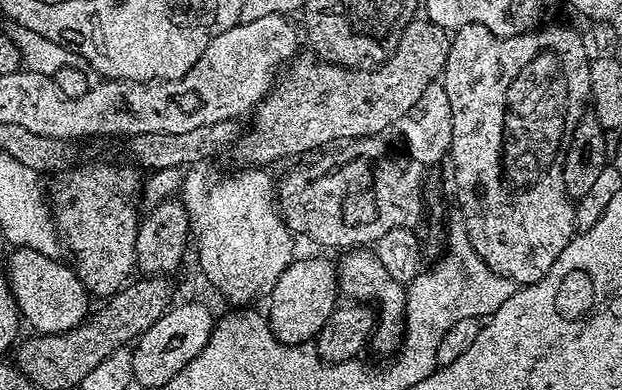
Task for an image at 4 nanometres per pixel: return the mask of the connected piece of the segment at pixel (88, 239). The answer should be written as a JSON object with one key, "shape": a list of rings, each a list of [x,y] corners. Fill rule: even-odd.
{"shape":[[[79,164],[69,170],[66,177],[54,189],[52,197],[52,212],[54,227],[59,238],[70,248],[70,253],[75,257],[72,268],[78,278],[84,283],[87,293],[98,299],[109,299],[131,280],[135,272],[138,256],[136,255],[136,235],[140,224],[140,213],[134,206],[134,196],[140,193],[144,185],[144,177],[133,164],[128,165],[85,165]]]}

